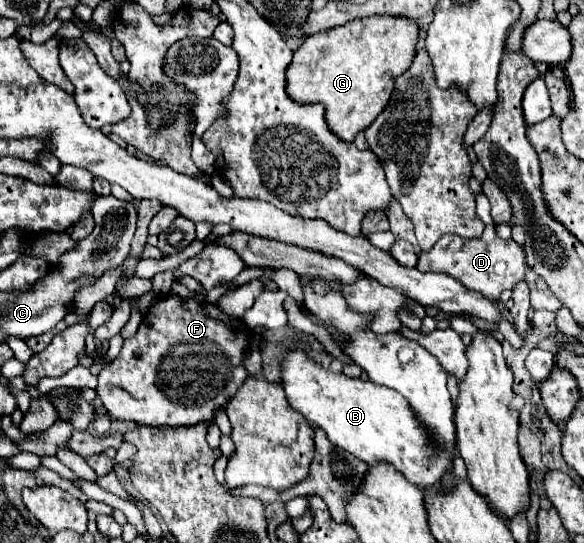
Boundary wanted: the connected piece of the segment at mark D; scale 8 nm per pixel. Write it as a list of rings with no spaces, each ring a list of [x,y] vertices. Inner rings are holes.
[[[486,226],[484,234],[474,240],[460,240],[458,236],[446,234],[436,242],[436,248],[430,252],[422,252],[418,260],[418,268],[422,272],[444,272],[464,282],[466,288],[482,292],[490,300],[498,300],[502,290],[514,288],[518,280],[524,278],[526,260],[524,250],[514,240],[498,238],[494,226]]]

